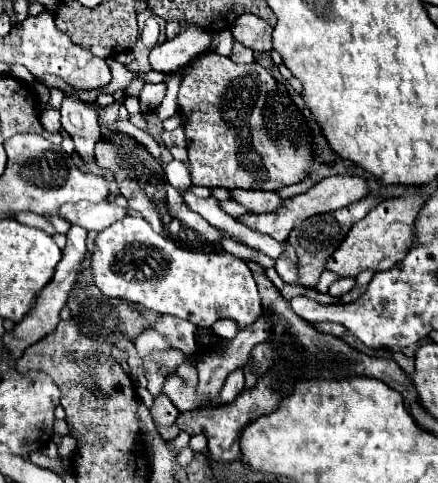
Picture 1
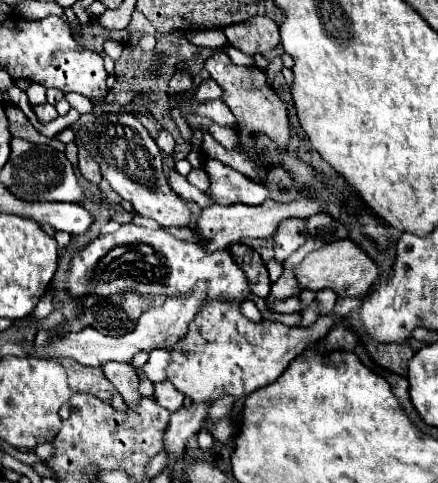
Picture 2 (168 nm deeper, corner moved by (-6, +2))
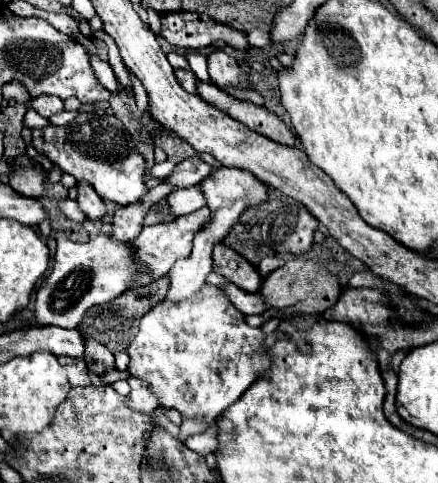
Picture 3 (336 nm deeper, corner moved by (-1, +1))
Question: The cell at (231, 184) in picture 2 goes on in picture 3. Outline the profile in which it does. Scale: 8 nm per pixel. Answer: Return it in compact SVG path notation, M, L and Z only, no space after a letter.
M199 185L173 191L173 193L169 195L167 203L169 203L169 209L171 209L175 215L187 215L187 213L197 211L197 209L201 209L201 207L207 205L205 195L203 195L203 191L201 191Z

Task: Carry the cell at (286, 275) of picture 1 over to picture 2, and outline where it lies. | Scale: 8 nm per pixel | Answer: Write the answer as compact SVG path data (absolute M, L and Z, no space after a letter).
M286 218L286 222L280 222L280 226L274 234L276 260L284 262L290 254L294 254L306 242L304 232L306 232L304 218Z

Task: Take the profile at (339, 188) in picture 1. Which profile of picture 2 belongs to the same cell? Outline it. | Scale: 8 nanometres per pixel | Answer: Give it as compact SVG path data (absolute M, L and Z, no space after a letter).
M298 198L290 204L280 204L274 200L262 202L260 206L246 206L246 204L232 204L232 206L208 206L202 208L198 224L194 232L204 240L204 250L222 250L224 246L230 246L234 242L240 242L240 238L268 238L276 232L278 224L286 218L310 218L316 212L320 212L322 206L314 198Z

